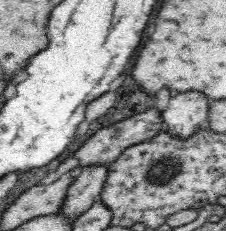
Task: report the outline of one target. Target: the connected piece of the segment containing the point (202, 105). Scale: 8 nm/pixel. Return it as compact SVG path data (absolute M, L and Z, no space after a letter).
M182 93L170 101L161 118L165 121L168 135L174 139L190 139L198 130L207 125L209 107L204 95Z

